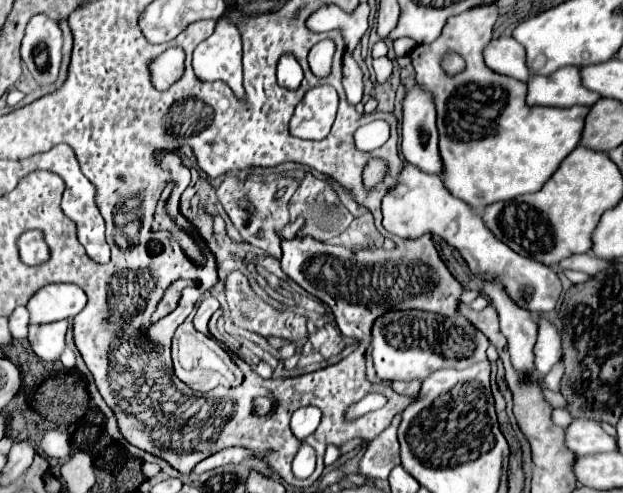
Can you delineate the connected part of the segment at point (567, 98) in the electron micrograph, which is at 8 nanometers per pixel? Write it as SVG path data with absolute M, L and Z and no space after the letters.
M575 65L559 69L551 77L531 77L527 81L529 93L527 103L531 105L549 105L549 107L573 107L573 105L595 105L599 93L589 91L581 81L581 69Z

